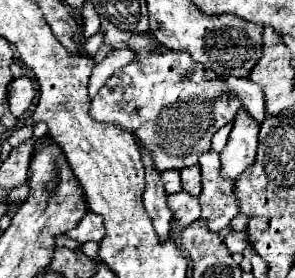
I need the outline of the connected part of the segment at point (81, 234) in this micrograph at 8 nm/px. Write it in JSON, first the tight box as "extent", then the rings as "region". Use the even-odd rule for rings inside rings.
{"extent":[68,210,104,244],"region":[[[86,210],[86,214],[84,214],[82,220],[78,222],[78,226],[72,228],[72,230],[68,232],[68,236],[74,238],[74,240],[80,242],[80,244],[84,244],[84,242],[88,242],[88,240],[96,240],[96,242],[102,240],[102,236],[104,236],[102,216]]]}

